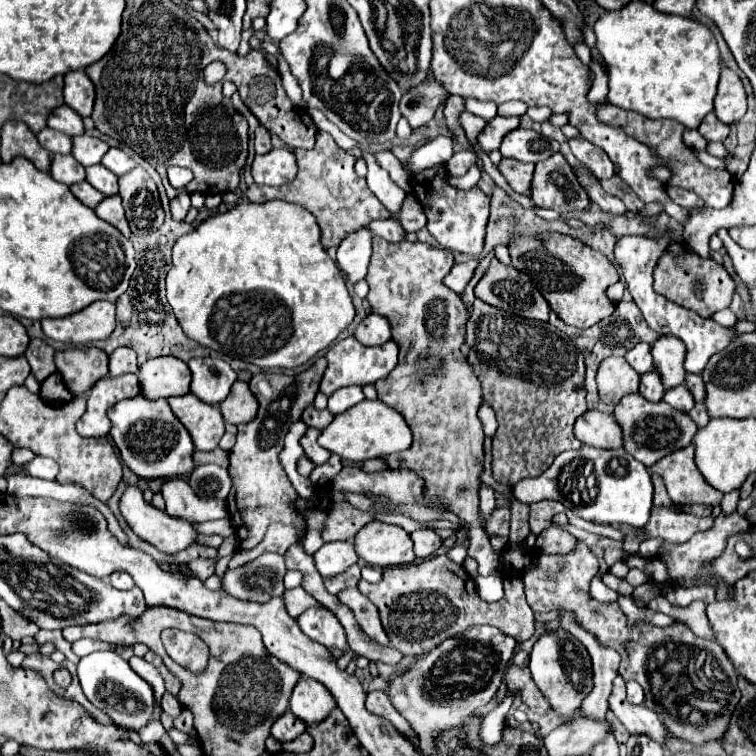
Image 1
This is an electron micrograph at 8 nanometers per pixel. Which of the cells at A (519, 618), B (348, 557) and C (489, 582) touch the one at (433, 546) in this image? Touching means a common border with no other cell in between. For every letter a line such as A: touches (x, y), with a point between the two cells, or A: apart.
A: touches (427, 557)
B: apart
C: apart

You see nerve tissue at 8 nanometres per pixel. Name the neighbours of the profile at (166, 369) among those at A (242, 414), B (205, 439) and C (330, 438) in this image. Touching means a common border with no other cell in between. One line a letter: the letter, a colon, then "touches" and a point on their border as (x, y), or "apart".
A: apart
B: touches (178, 395)
C: apart

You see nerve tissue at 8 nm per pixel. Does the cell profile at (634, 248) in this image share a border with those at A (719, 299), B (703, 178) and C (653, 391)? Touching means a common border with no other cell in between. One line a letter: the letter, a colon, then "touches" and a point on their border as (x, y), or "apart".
A: touches (667, 298)
B: apart
C: apart

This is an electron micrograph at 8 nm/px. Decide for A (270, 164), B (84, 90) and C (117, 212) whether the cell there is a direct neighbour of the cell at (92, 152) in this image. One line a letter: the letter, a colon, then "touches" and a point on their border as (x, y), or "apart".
A: apart
B: apart
C: apart

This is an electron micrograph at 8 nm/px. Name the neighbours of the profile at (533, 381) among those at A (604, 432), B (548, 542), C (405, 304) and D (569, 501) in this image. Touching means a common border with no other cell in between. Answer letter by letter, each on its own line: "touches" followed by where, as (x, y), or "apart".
A: touches (573, 427)
B: apart
C: touches (469, 362)
D: touches (548, 467)

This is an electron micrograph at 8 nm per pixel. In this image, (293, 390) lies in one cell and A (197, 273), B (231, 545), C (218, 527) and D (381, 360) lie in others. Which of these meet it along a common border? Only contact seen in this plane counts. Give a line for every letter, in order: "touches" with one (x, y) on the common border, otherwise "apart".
A: touches (277, 370)
B: touches (238, 539)
C: touches (233, 525)
D: touches (323, 372)

